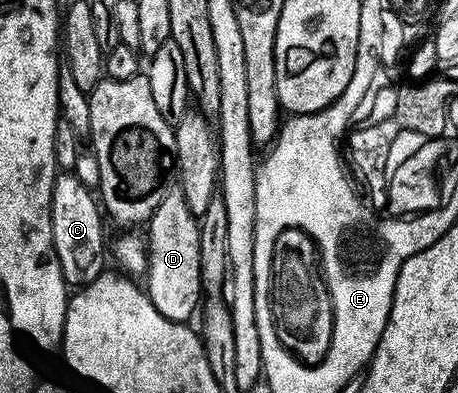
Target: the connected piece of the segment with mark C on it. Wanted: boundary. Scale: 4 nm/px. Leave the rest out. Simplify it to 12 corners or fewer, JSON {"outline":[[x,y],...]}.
{"outline":[[75,172],[49,186],[49,242],[71,288],[104,273],[103,218]]}

